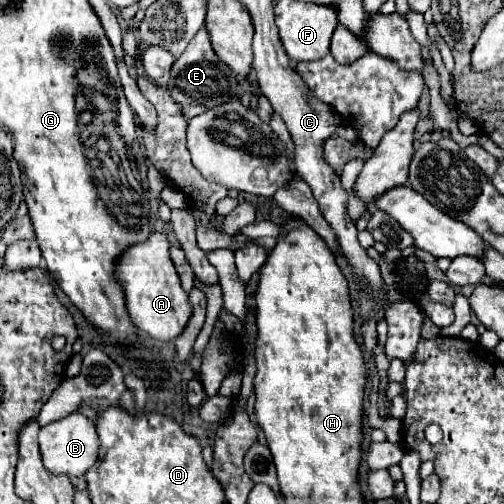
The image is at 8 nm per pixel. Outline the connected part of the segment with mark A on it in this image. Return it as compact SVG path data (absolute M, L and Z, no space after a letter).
M153 232L147 242L127 248L127 252L115 264L115 274L125 290L127 312L141 332L163 342L169 342L183 332L191 318L191 304L169 258L169 242L165 234Z

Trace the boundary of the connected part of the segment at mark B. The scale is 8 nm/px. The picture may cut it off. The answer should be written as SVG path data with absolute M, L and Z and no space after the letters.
M73 412L61 420L55 420L55 422L49 422L47 426L43 426L39 430L39 446L41 446L43 464L51 474L81 476L99 458L99 438L97 438L95 424L81 412Z

